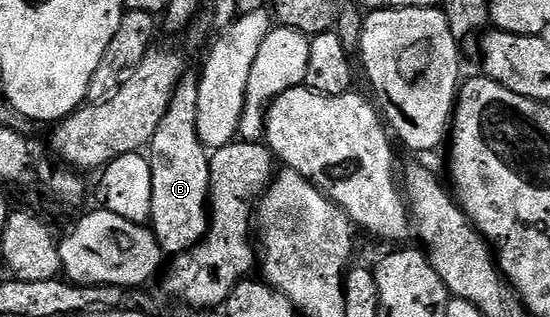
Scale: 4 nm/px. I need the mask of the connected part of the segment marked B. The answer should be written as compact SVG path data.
M185 73L181 77L166 109L166 117L162 117L162 125L158 125L158 133L154 133L146 155L153 173L150 228L163 254L168 257L191 251L203 241L208 232L210 152L202 145L202 137L198 137L199 84L195 74Z

